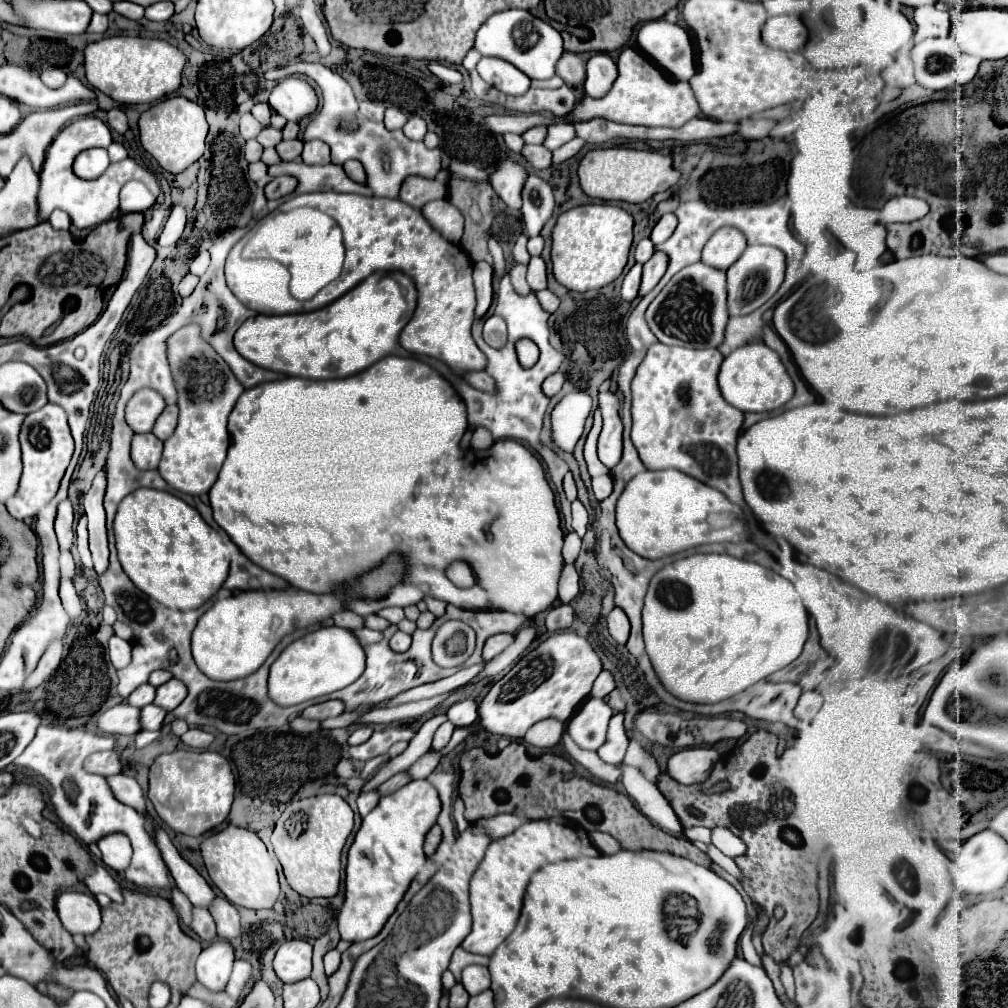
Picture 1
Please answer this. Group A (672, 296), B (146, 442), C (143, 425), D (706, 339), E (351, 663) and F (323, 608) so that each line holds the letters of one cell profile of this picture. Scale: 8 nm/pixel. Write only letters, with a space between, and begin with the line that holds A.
A D
B
C
E
F

